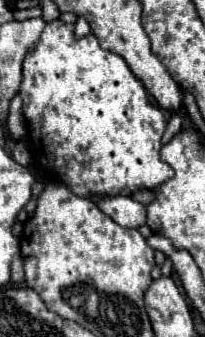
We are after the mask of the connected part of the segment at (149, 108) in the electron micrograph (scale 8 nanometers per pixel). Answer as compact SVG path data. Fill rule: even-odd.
M59 19L47 23L43 33L41 33L41 39L39 39L35 51L31 55L27 55L27 59L23 61L23 83L21 83L19 95L23 97L23 115L25 115L27 129L29 129L29 147L31 147L33 157L39 161L39 165L43 165L53 175L57 175L57 179L63 185L67 185L75 195L79 195L79 197L91 197L91 195L129 195L135 189L157 187L157 185L161 185L161 183L165 183L167 179L173 177L173 169L159 159L161 135L163 135L165 125L167 125L163 111L149 103L149 95L147 95L143 83L131 73L131 69L127 67L123 57L119 57L119 55L115 55L111 51L103 51L99 47L99 41L95 39L95 35L87 35L87 37L75 39L73 25L65 25Z

